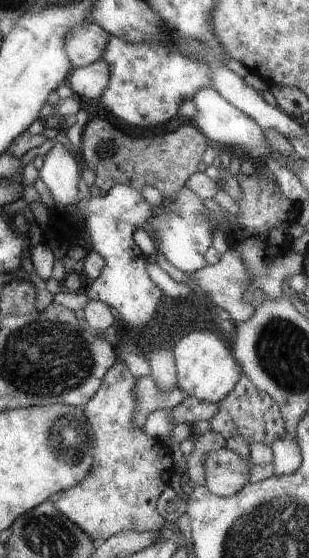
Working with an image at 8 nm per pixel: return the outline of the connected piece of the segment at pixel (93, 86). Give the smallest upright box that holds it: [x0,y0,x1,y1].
[66,58,109,99]

